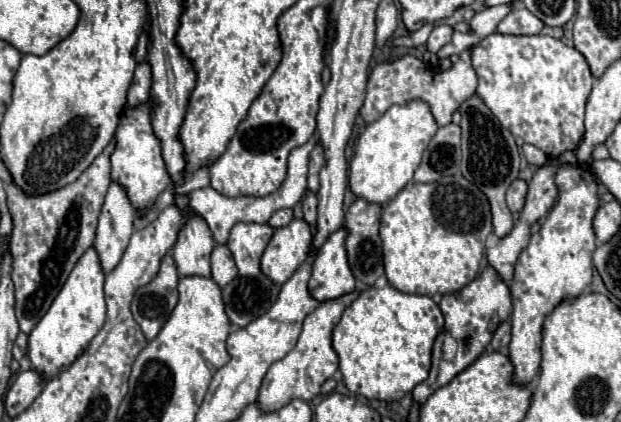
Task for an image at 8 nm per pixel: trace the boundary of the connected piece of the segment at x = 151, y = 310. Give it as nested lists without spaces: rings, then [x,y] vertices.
[[[167,254],[161,262],[157,278],[135,292],[131,310],[147,340],[153,340],[153,336],[157,336],[165,320],[169,320],[169,312],[173,312],[177,306],[177,280],[179,274],[175,262],[171,254]]]

